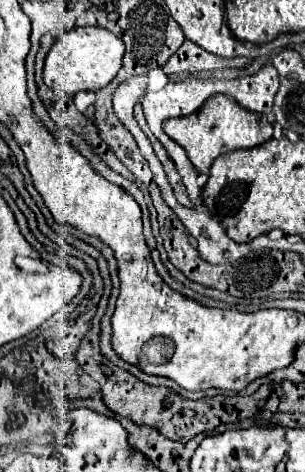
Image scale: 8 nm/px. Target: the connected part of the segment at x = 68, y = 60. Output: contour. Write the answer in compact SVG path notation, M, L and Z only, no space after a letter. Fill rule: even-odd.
M76 27L58 37L44 65L44 83L58 95L74 95L78 91L98 91L106 87L122 67L124 43L104 27Z

